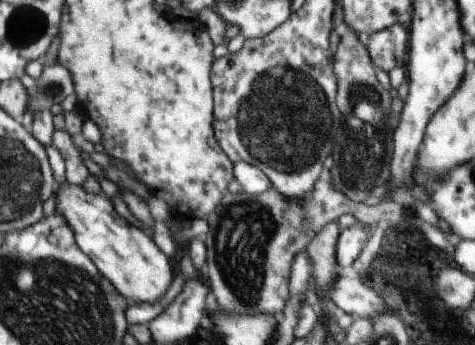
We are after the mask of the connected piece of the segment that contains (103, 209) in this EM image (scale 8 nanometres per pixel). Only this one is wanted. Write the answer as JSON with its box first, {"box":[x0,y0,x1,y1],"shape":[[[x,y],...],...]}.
{"box":[56,181,175,306],"shape":[[[68,181],[61,184],[56,198],[56,211],[67,217],[81,251],[108,277],[117,291],[127,298],[130,306],[154,304],[165,295],[175,278],[170,259],[159,250],[151,236],[147,236],[137,225],[129,223],[116,211],[111,198],[104,194],[87,193],[82,186],[71,185]]]}

